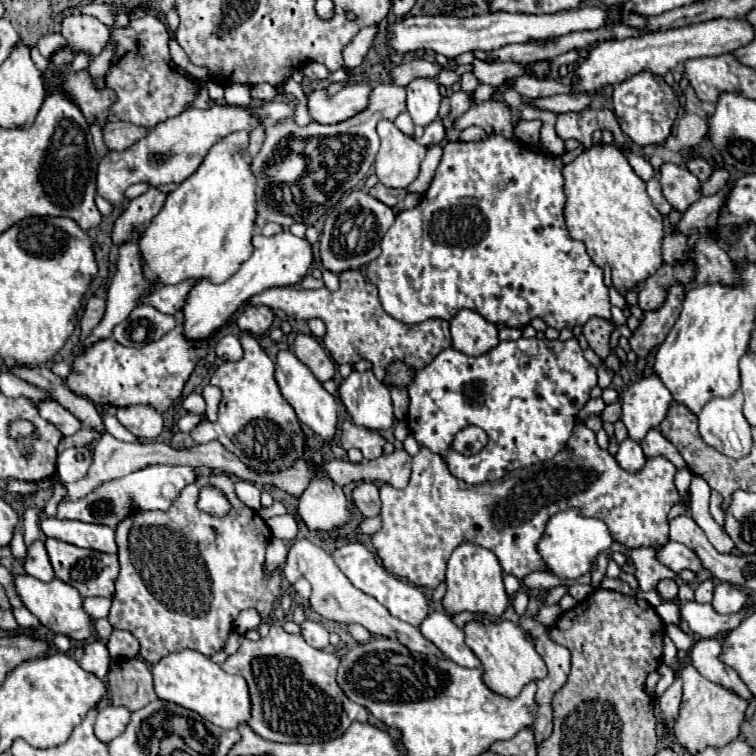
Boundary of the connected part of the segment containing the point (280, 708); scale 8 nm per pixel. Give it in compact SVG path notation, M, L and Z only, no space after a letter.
M280 624L270 628L264 640L252 642L240 636L240 648L222 664L224 672L246 678L252 696L252 720L248 726L272 742L326 742L342 736L352 722L366 722L368 710L344 696L336 684L340 658L316 650L298 634L288 634Z

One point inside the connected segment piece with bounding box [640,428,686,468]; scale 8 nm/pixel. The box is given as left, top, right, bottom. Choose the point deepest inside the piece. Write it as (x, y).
(654, 444)

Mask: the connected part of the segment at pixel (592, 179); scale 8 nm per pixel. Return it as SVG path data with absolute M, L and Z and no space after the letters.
M604 142L592 144L566 164L562 172L568 232L586 244L586 252L596 266L610 266L614 288L624 294L634 284L652 276L662 266L662 214L652 206L644 180L634 174L620 148Z

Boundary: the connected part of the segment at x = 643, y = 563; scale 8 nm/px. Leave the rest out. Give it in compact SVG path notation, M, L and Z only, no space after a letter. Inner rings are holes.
M662 546L630 550L630 560L636 566L636 578L644 592L654 590L656 584L668 576L678 576L670 568L664 568L664 564L660 564L660 560L656 560L656 548L662 548Z

